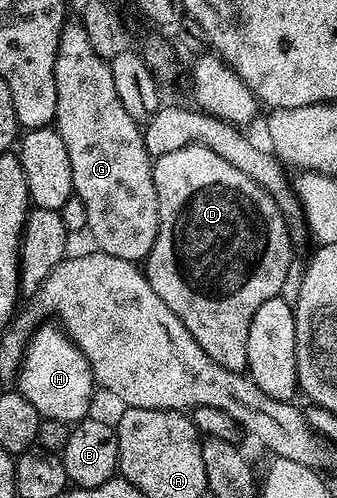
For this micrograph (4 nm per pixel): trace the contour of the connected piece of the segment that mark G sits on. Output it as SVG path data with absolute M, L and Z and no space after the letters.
M68 18L63 24L55 58L55 84L57 109L53 126L59 132L61 141L65 141L73 173L74 194L87 210L87 231L95 238L94 246L130 263L146 260L159 232L159 202L153 181L153 156L145 149L140 124L129 117L129 113L125 113L125 105L121 105L121 97L117 97L110 62L97 57L89 41L89 33L78 18Z

